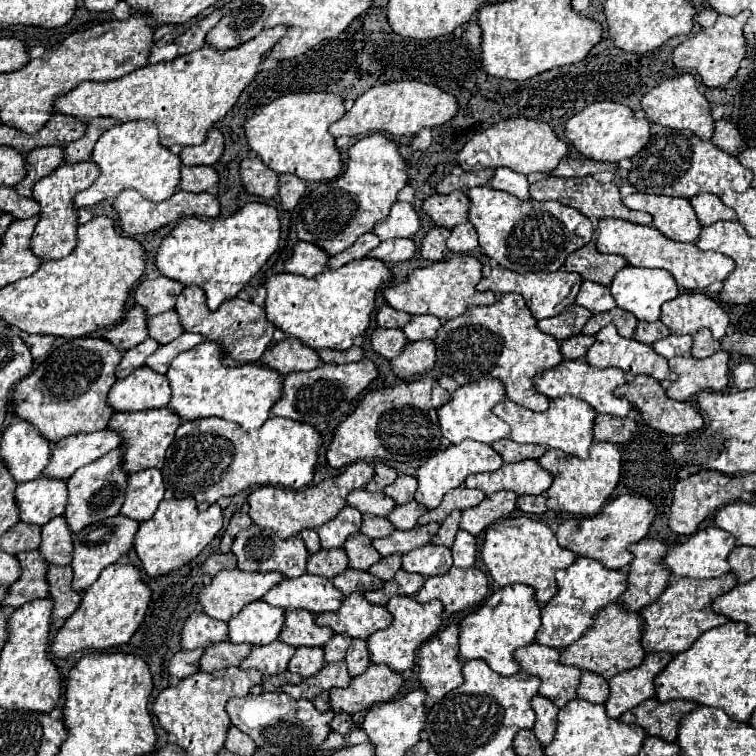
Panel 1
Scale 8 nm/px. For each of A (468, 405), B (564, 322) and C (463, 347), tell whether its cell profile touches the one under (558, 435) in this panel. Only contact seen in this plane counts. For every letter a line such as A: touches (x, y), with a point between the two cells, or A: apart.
A: touches (502, 418)
B: apart
C: touches (529, 408)

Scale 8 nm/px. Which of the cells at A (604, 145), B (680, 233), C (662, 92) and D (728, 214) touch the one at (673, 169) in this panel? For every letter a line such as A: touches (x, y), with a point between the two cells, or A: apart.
A: touches (646, 143)
B: touches (664, 194)
C: touches (682, 129)
D: touches (706, 192)

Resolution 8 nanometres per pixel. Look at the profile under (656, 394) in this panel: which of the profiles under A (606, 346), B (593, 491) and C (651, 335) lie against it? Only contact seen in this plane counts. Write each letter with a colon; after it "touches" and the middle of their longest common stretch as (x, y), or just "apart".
A: touches (653, 377)
B: apart
C: apart

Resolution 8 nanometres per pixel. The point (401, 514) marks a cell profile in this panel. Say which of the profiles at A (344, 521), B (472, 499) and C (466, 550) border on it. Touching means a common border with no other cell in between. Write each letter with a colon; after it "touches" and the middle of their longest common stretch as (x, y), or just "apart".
A: apart
B: touches (421, 516)
C: apart

